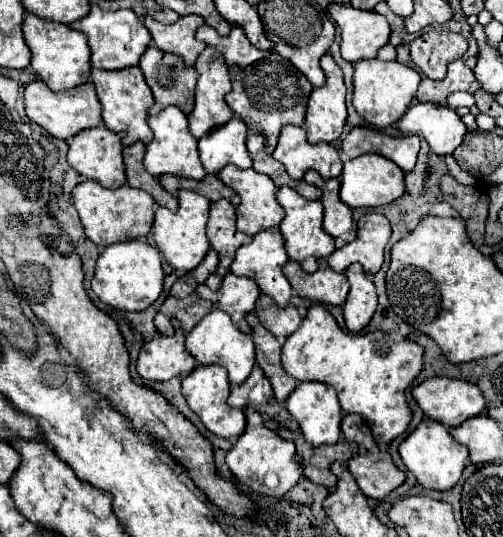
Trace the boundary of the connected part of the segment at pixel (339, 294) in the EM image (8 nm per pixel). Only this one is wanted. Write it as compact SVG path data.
M288 260L282 270L300 298L342 306L348 296L348 278L342 272L334 272L326 260L318 260L318 270L314 274L304 272L302 266L294 260Z

